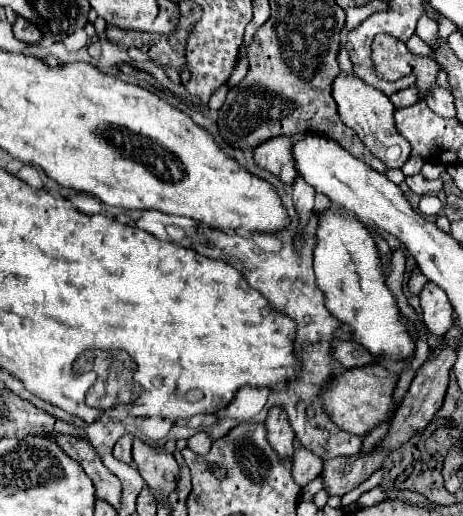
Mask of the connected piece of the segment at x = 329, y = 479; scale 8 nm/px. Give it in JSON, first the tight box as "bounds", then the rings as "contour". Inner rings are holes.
{"bounds":[323,449,383,497],"contour":[[[377,449],[373,455],[355,455],[355,457],[337,457],[325,461],[323,465],[323,489],[329,497],[343,497],[357,485],[361,485],[383,461],[383,451]]]}

